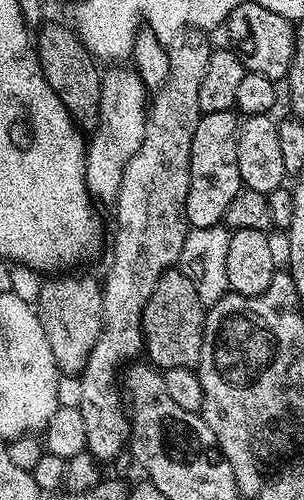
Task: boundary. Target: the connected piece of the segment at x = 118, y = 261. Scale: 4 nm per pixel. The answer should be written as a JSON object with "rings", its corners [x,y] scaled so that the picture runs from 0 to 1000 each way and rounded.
{"rings":[[[599,68],[553,96],[549,162],[536,162],[487,208],[470,290],[418,322],[378,400],[385,456],[372,462],[372,520],[332,566],[339,658],[260,752],[283,900],[332,926],[372,920],[421,884],[424,832],[391,780],[391,744],[474,704],[470,618],[484,594],[497,594],[523,554],[592,528],[602,482],[628,460],[609,424],[615,370],[628,370],[628,282],[668,228],[655,218],[655,170],[668,170],[668,154],[688,142],[694,108],[694,92],[661,70],[671,68]]]}

